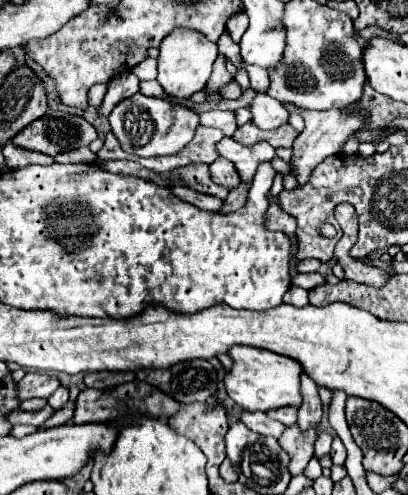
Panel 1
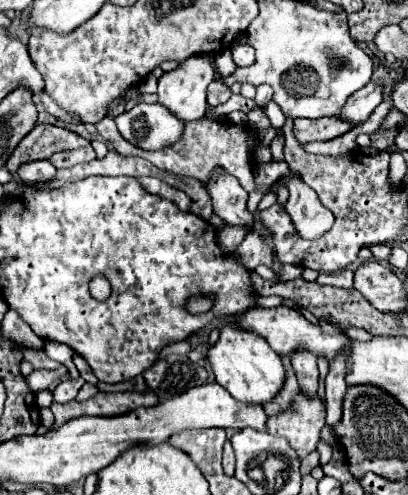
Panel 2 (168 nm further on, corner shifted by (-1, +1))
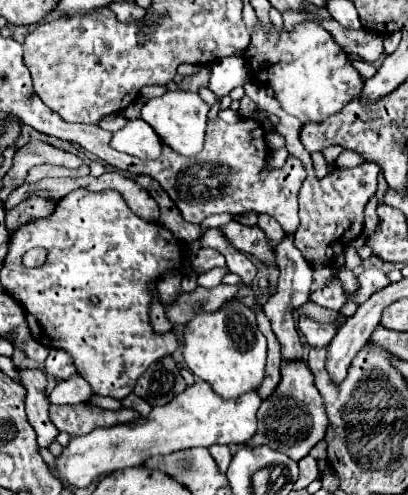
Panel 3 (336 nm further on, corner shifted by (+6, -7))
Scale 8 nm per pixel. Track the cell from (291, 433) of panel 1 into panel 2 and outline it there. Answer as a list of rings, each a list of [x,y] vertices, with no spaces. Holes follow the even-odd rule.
[[[298,392],[288,410],[268,418],[268,434],[288,438],[300,460],[316,450],[320,430],[326,426],[326,406],[322,398]]]

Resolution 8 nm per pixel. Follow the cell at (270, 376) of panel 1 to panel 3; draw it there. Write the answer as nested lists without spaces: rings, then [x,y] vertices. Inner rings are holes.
[[[241,300],[225,302],[217,312],[197,314],[185,328],[183,358],[189,370],[205,380],[221,398],[255,392],[265,378],[267,340],[259,332],[253,310]]]

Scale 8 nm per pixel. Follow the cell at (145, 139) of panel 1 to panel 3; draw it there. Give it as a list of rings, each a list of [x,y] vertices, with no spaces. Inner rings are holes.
[[[141,118],[127,120],[127,124],[113,134],[111,144],[115,150],[137,158],[157,158],[163,148],[157,132]]]

